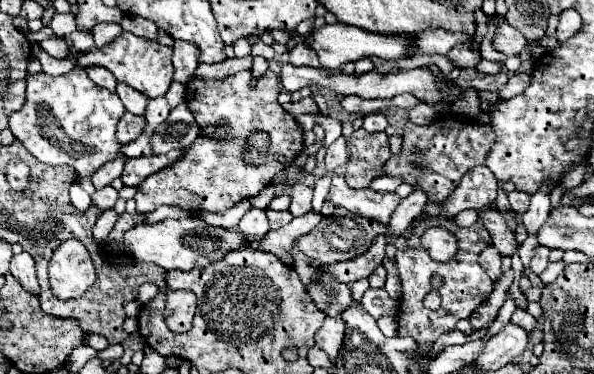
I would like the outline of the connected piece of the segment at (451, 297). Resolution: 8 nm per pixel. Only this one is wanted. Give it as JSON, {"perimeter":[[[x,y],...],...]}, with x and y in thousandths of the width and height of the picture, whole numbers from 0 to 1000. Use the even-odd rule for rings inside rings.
{"perimeter":[[[731,583],[731,588],[710,594],[710,599],[704,599],[704,610],[697,610],[694,631],[687,636],[687,663],[690,668],[667,679],[667,711],[673,722],[673,759],[677,759],[677,797],[673,797],[673,834],[670,834],[670,898],[694,898],[704,920],[704,947],[721,947],[731,909],[741,893],[761,888],[768,877],[771,856],[791,850],[795,834],[815,802],[822,802],[825,781],[832,775],[832,754],[808,717],[805,679],[825,652],[828,652],[828,636],[825,636],[825,626],[818,626],[815,604],[771,610],[754,583]],[[727,604],[751,610],[771,636],[771,684],[764,684],[754,701],[734,701],[724,684],[717,684],[717,668],[707,652],[707,631]],[[677,690],[690,690],[690,695],[677,701]],[[734,738],[744,743],[747,770],[744,770],[744,818],[727,834],[727,829],[714,824],[710,802],[727,775],[727,743],[734,743]]]}

